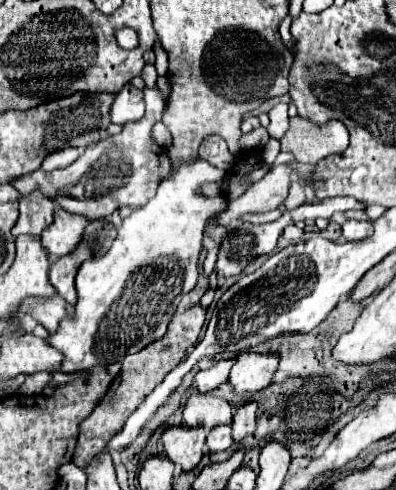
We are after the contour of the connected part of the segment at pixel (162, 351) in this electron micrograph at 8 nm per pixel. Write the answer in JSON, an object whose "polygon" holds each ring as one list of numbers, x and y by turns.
{"polygon":[[201,303,187,307,183,313,175,313,167,333,159,341,155,341,155,343,147,345,147,349,141,349,139,353,123,359,121,373,111,383,107,397,103,397,103,401,95,407,91,417,87,417,81,423,81,435,79,435,79,441,77,441,73,454,73,463,77,467,81,467,81,469,87,467,89,461,97,453,101,453,107,447,107,443,123,429,127,417,141,405,141,401,155,389,155,385,159,385,159,381,163,381,165,375,185,359,189,349,197,343,197,337,205,323,205,313,207,313,207,307,203,307]]}

